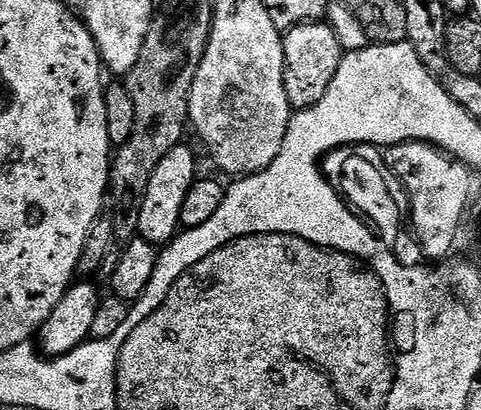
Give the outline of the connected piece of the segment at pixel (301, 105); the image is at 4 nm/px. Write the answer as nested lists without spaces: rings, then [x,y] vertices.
[[[324,21],[299,23],[283,32],[283,37],[286,97],[293,112],[305,111],[326,97],[326,89],[330,89],[330,81],[334,81],[334,73],[338,73],[338,65],[346,52],[340,47],[334,29]]]

